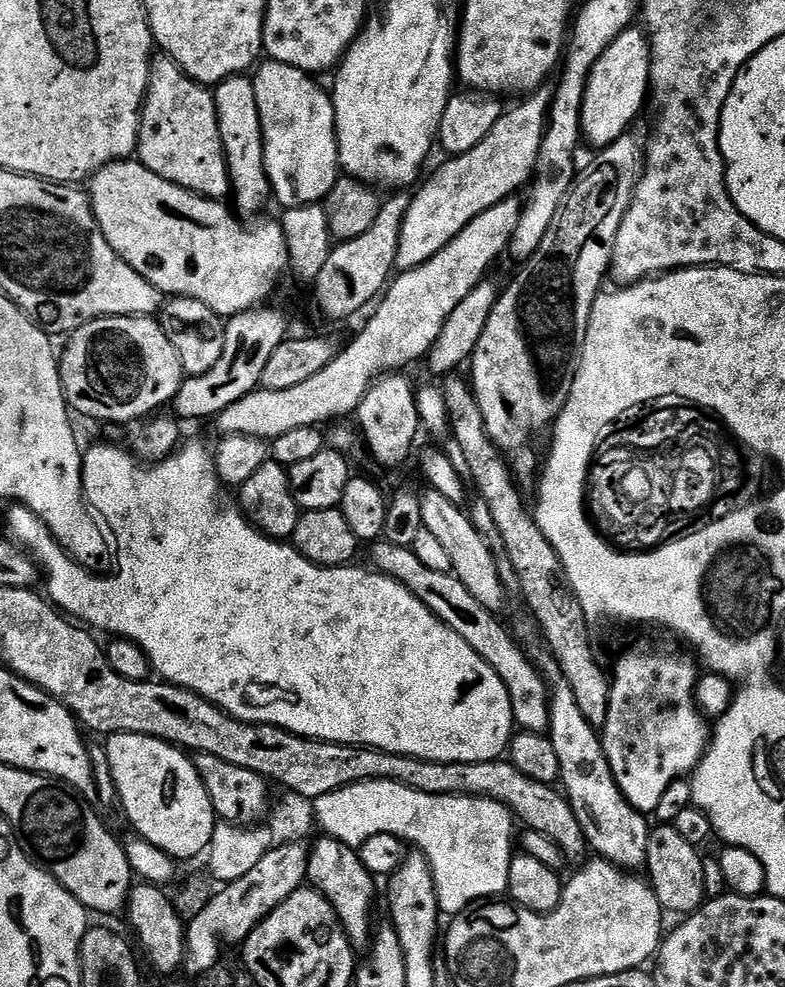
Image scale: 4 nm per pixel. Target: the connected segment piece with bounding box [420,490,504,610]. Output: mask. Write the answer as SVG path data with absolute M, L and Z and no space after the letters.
M431 490L425 493L420 496L422 522L424 528L436 535L442 542L442 547L450 553L452 575L460 579L462 586L466 586L466 590L470 590L470 594L474 594L474 598L478 598L482 606L499 609L499 604L504 600L504 592L500 589L502 581L497 553L485 543L482 534L478 534L478 530L472 525L471 515L461 505L450 502L450 498L445 498L443 494Z

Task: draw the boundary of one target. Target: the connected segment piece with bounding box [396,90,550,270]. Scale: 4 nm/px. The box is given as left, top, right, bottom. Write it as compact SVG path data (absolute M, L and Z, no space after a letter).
M536 90L529 100L510 107L498 118L474 150L445 159L445 164L421 186L408 202L398 238L396 268L407 270L426 263L438 254L478 214L509 199L533 179L544 130L548 127L550 96Z

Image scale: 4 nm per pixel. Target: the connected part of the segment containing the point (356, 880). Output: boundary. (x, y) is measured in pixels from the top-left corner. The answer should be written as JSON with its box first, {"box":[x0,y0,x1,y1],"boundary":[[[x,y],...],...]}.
{"box":[307,838,377,949],"boundary":[[[320,838],[308,854],[307,883],[332,903],[353,949],[367,949],[374,931],[372,899],[376,896],[377,881],[362,866],[359,851],[337,840]]]}

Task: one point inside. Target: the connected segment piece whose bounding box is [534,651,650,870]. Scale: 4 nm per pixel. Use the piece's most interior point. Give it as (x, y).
(617, 831)

